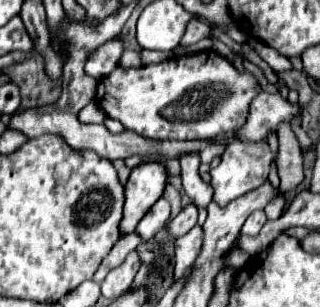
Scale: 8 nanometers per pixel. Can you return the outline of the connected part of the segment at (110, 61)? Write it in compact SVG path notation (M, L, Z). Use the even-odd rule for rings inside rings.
M110 40L104 46L98 46L94 52L88 54L88 60L84 64L84 72L96 80L112 72L124 52L124 42L122 40Z

